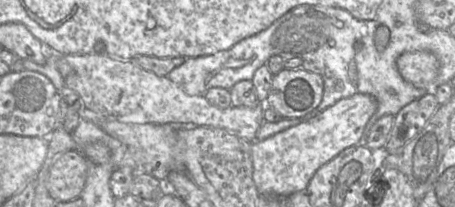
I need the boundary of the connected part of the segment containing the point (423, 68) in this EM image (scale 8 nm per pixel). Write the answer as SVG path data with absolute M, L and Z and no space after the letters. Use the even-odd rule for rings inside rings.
M415 51L401 54L397 69L402 78L417 88L430 90L439 71L439 61L431 52Z

